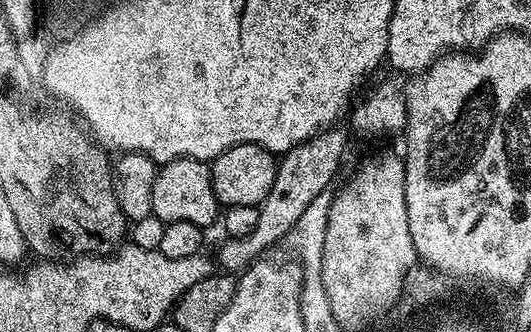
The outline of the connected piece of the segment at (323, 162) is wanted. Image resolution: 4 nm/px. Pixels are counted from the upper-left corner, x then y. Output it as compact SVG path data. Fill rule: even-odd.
M324 129L311 139L299 143L293 149L289 149L278 160L275 168L275 180L273 181L273 189L269 189L269 197L265 197L265 201L259 207L259 216L257 217L257 229L253 229L253 233L249 233L240 239L228 238L227 243L223 243L219 247L219 259L217 255L217 263L219 263L224 272L242 273L260 258L275 242L286 240L287 234L293 229L297 223L297 219L301 217L301 213L308 208L309 203L322 191L328 190L332 186L330 184L335 179L335 174L339 171L339 166L343 163L343 154L347 151L347 135L340 129Z

